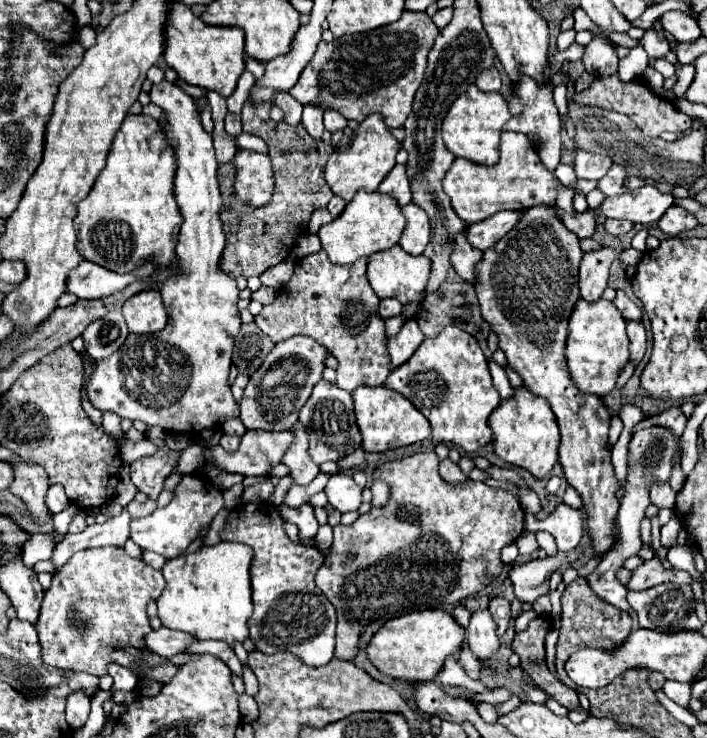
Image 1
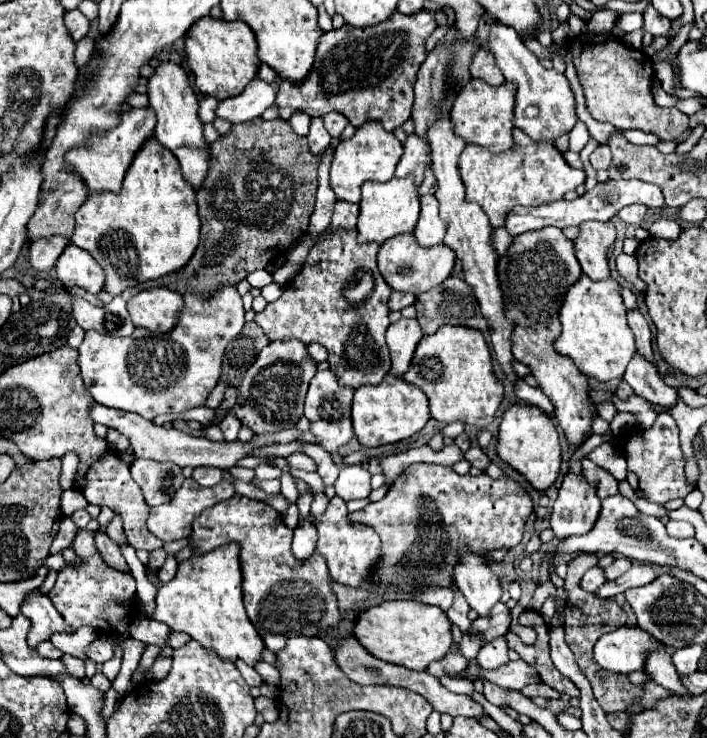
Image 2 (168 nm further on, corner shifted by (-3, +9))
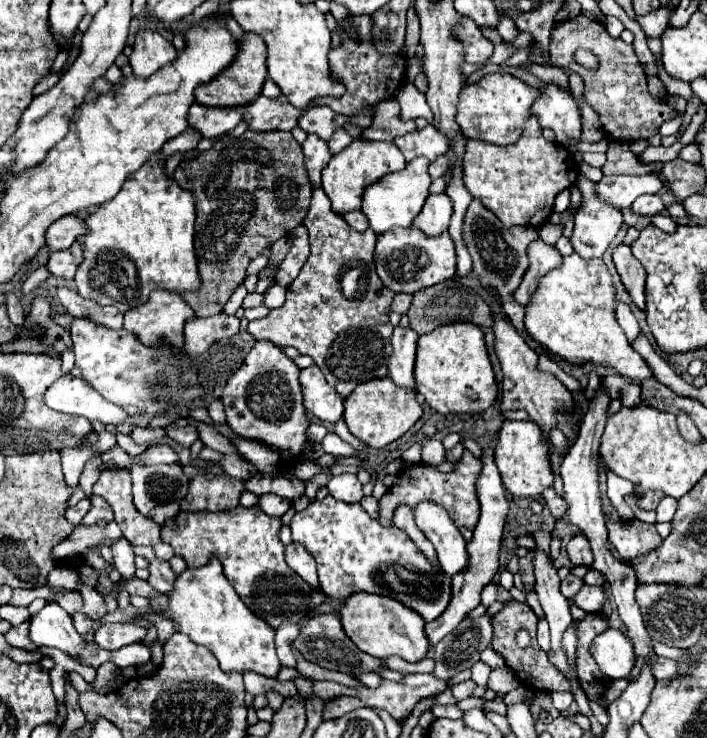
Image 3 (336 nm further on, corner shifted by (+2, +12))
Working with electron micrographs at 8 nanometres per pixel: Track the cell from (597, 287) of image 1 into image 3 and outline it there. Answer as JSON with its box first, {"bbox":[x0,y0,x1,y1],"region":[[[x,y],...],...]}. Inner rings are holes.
{"bbox":[570,176,624,258],"region":[[[580,176],[576,186],[582,192],[582,206],[574,216],[574,232],[570,242],[580,256],[600,258],[610,246],[610,240],[618,234],[624,216],[622,210],[596,196],[596,184],[588,178]]]}

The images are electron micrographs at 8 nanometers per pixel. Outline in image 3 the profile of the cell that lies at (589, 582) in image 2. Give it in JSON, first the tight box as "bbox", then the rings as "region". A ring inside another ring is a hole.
{"bbox":[560,574,582,598],"region":[[[568,574],[564,580],[562,580],[562,584],[560,584],[560,592],[566,596],[566,598],[572,598],[580,588],[582,588],[582,578],[578,578],[578,576],[574,576],[574,574]]]}

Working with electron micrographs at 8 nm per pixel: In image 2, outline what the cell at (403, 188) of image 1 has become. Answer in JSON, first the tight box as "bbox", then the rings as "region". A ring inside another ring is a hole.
{"bbox":[395,135,429,187],"region":[[[409,135],[405,141],[405,153],[401,155],[397,169],[395,169],[395,177],[407,177],[413,175],[415,177],[415,187],[421,185],[423,181],[423,171],[429,165],[429,147],[427,143],[417,137],[417,135]]]}

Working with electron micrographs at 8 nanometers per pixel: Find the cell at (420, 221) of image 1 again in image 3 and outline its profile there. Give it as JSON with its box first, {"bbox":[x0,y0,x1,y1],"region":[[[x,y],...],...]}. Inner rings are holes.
{"bbox":[412,194,454,236],"region":[[[430,194],[422,212],[414,218],[412,226],[430,236],[438,236],[440,232],[448,230],[452,212],[454,212],[452,200],[446,194]]]}

